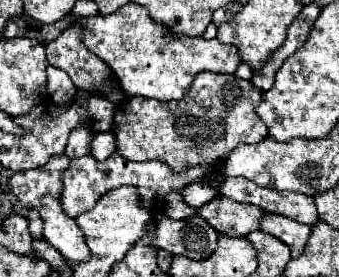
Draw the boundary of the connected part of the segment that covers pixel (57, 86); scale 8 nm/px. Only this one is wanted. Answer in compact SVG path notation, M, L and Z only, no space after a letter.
M53 66L47 68L47 90L55 104L67 104L77 94L77 88L71 78L63 70L57 70Z

